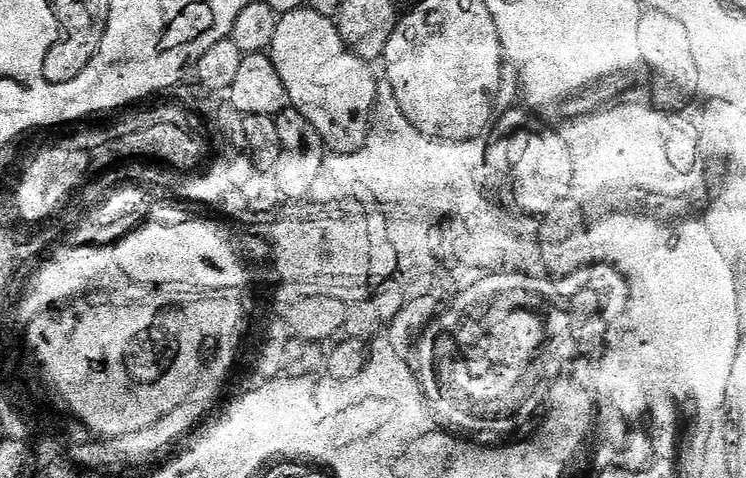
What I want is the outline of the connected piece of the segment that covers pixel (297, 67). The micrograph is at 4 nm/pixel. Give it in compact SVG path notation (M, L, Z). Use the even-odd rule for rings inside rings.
M307 6L283 13L278 22L278 31L274 33L270 55L286 86L291 107L297 108L306 114L306 118L310 118L310 122L314 122L329 153L356 152L364 147L372 130L378 83L372 73L373 65L350 48L340 33L339 23L331 15L323 16L318 10Z

